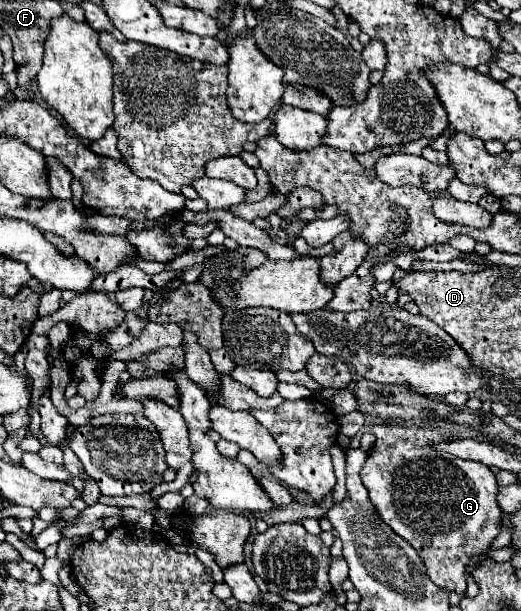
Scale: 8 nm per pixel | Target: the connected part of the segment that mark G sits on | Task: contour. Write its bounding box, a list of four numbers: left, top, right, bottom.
[360,425,502,595]

